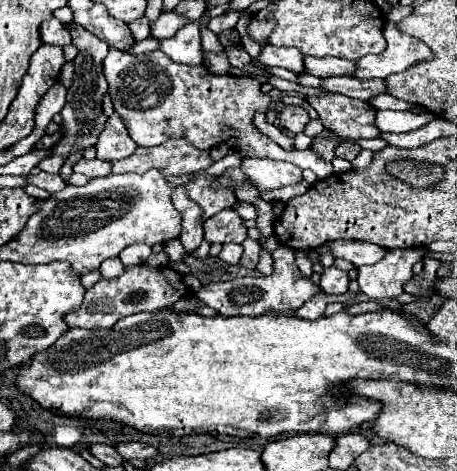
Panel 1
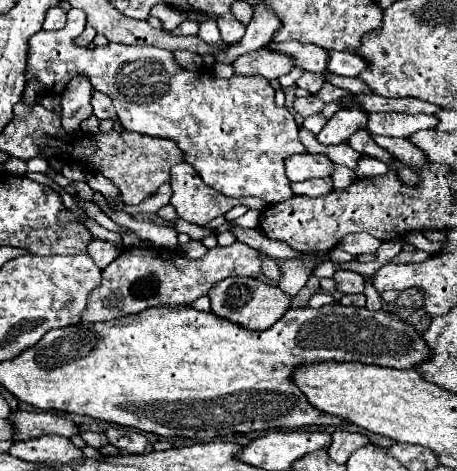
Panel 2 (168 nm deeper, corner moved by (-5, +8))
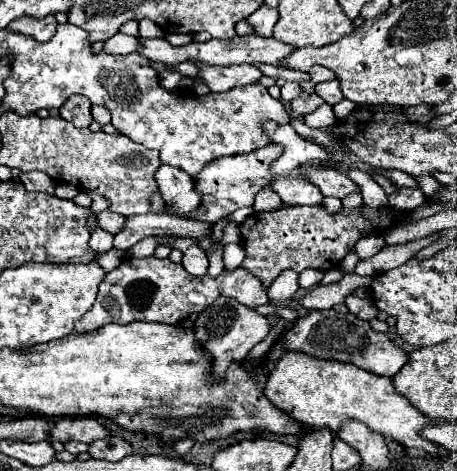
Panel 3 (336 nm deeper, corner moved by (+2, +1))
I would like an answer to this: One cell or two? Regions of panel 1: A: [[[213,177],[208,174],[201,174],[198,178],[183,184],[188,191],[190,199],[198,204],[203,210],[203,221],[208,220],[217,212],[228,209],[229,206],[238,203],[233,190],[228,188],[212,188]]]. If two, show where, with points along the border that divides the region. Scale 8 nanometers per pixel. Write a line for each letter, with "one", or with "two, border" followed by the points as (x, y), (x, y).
A: one

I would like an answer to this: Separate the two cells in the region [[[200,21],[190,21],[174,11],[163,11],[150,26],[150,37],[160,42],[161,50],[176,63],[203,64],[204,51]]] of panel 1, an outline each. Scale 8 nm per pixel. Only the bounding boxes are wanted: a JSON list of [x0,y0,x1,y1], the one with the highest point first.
[[150,11,190,40],[160,21,204,66]]

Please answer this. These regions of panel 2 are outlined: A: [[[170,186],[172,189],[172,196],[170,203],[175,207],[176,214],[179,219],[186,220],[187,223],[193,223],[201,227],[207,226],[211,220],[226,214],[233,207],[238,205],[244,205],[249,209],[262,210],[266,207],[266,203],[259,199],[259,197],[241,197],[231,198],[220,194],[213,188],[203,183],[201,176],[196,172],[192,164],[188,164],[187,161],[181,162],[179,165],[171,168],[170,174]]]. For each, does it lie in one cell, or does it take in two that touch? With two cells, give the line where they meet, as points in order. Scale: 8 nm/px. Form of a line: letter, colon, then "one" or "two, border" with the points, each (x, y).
A: one

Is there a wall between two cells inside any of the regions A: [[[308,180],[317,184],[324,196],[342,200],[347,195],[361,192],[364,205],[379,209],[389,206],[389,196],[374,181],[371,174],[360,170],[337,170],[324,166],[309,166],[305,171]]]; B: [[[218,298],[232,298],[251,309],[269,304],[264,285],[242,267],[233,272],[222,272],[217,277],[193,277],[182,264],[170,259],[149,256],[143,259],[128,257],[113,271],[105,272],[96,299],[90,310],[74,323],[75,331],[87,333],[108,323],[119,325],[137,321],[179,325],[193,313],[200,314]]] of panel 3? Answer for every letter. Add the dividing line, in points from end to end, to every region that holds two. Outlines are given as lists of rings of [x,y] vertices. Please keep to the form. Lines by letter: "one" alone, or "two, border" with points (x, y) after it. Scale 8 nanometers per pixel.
A: two, border (341, 170), (350, 179), (360, 191)
B: one

